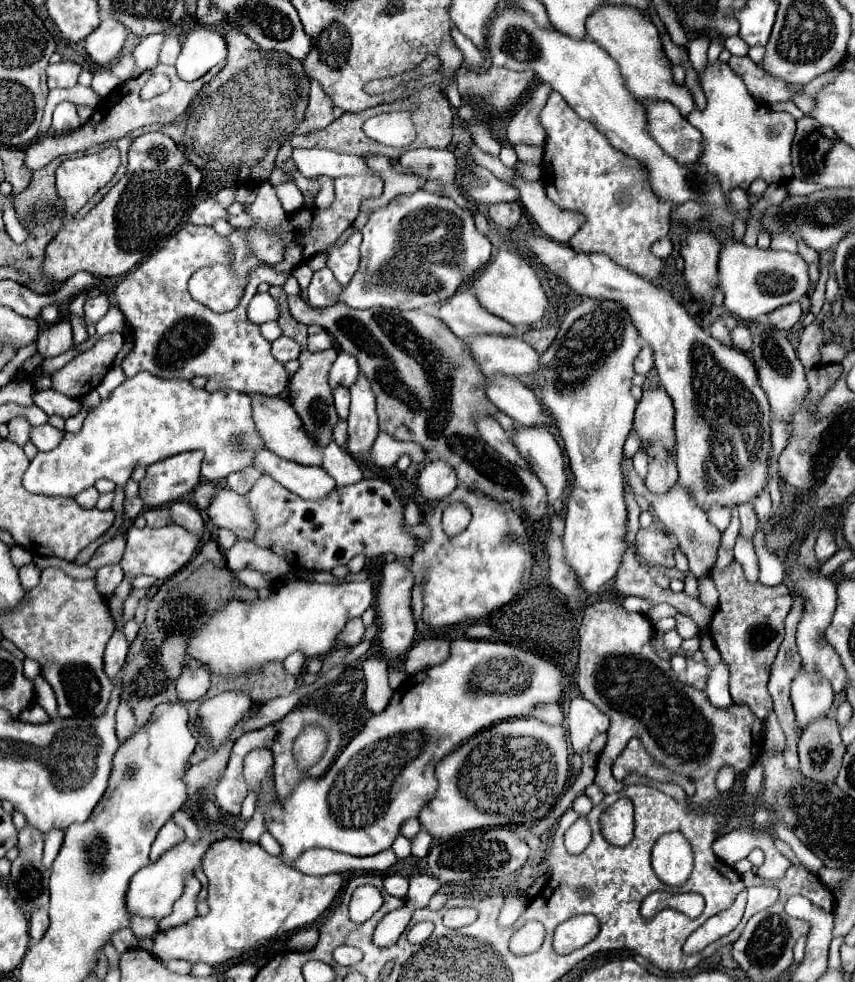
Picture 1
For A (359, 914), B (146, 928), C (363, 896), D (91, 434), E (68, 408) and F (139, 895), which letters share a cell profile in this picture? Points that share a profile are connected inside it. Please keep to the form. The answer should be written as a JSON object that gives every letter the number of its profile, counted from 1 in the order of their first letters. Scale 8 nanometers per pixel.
{"A":1,"B":2,"C":1,"D":3,"E":4,"F":5}

